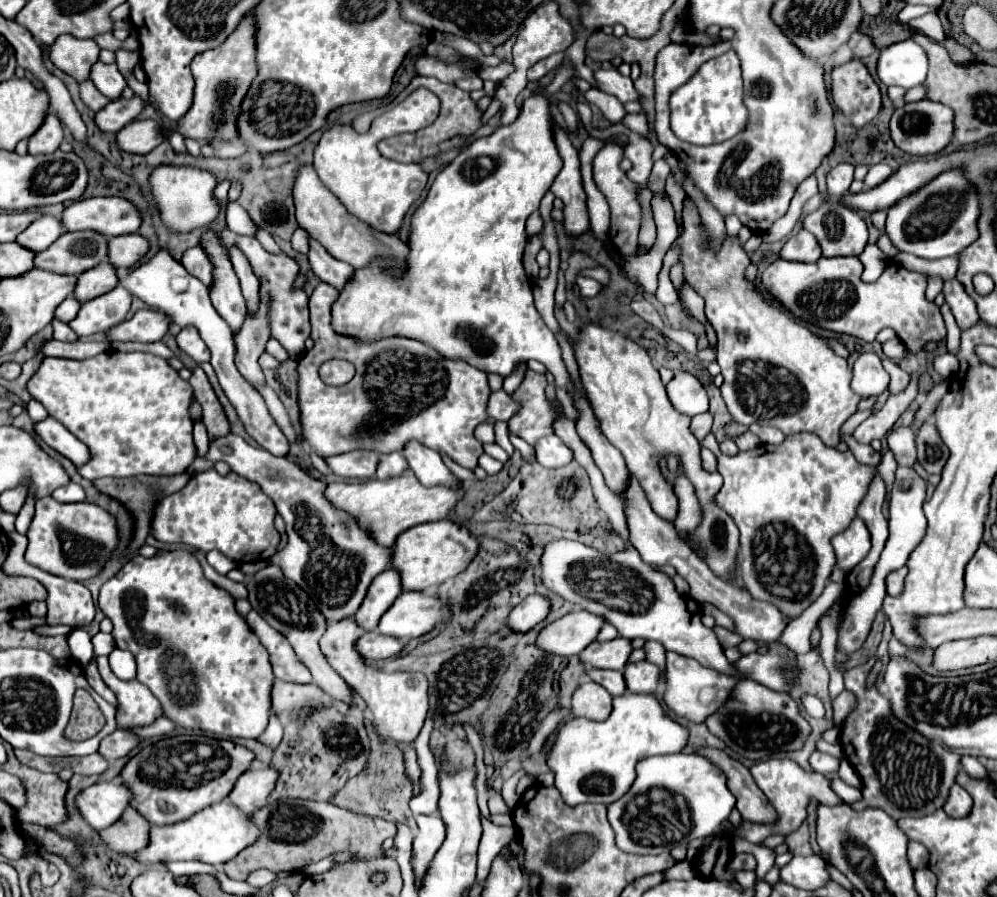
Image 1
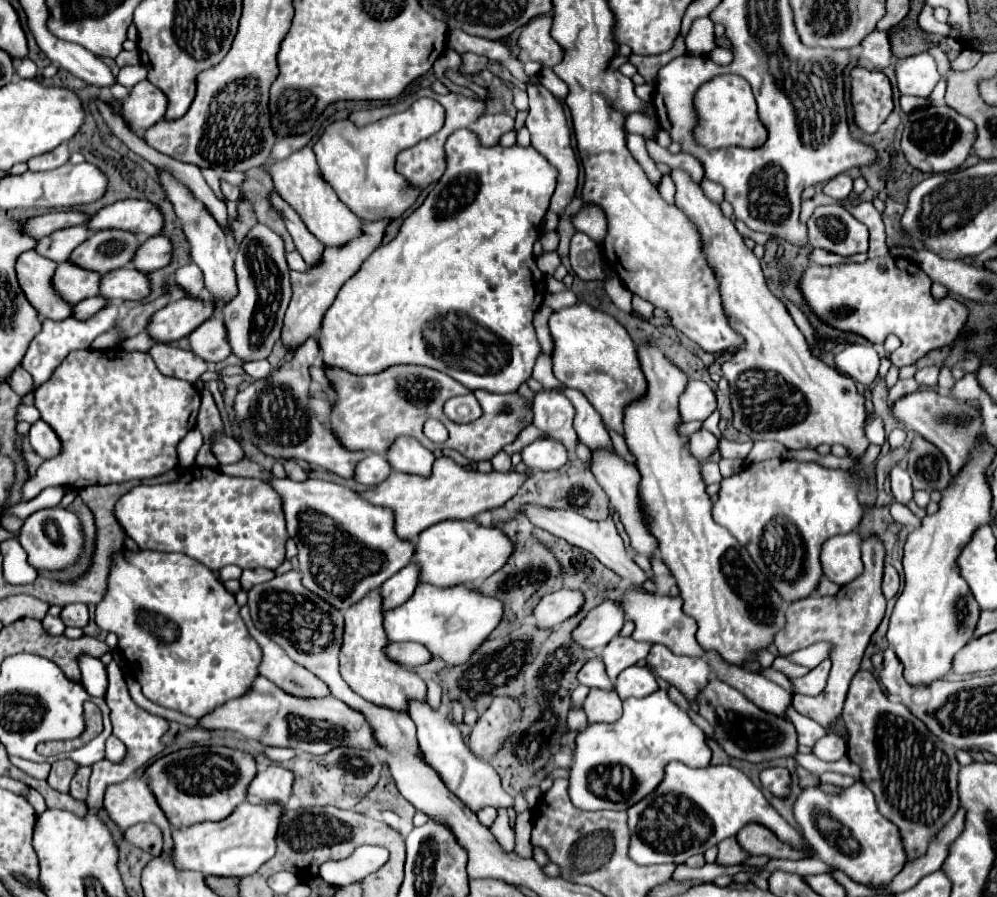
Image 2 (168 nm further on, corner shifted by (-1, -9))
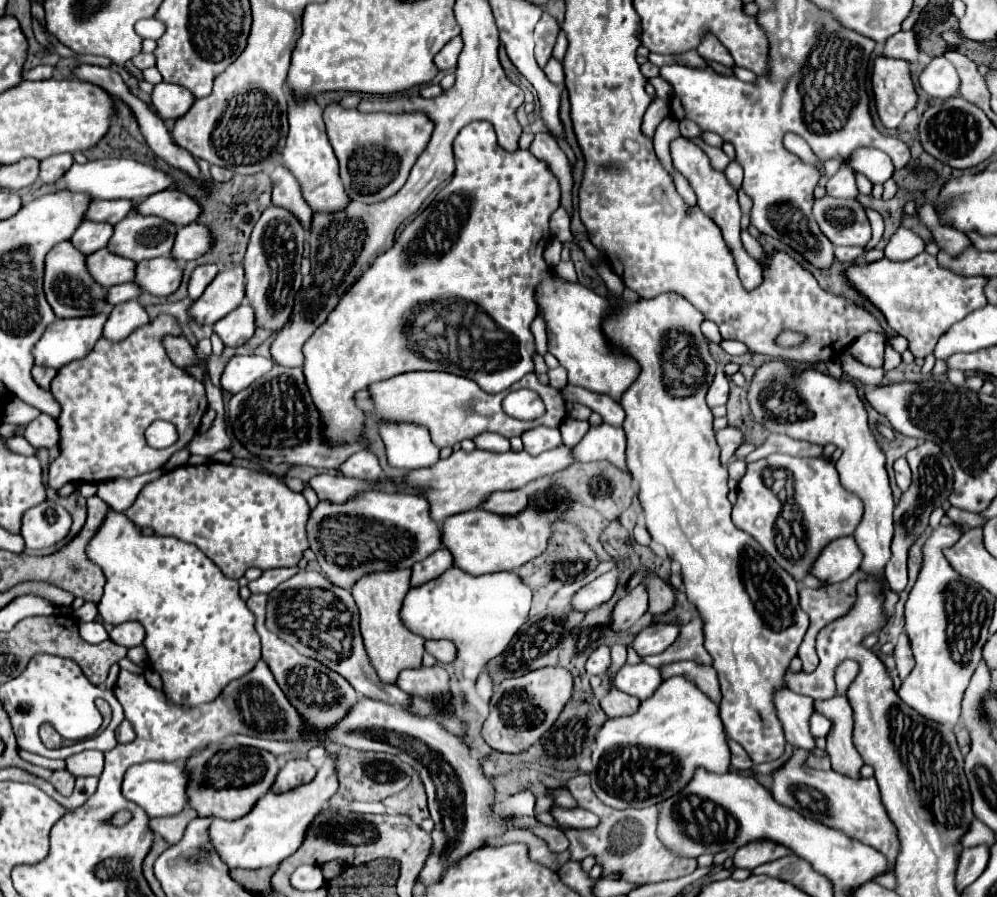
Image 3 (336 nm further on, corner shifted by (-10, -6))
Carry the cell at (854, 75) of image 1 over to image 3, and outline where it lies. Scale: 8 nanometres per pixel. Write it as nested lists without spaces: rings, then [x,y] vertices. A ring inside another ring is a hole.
[[[879,56],[873,66],[871,82],[873,82],[873,94],[879,118],[885,128],[895,130],[901,124],[903,116],[917,104],[917,98],[901,98],[899,102],[895,98],[895,108],[893,108],[893,94],[917,94],[911,80],[909,62]]]

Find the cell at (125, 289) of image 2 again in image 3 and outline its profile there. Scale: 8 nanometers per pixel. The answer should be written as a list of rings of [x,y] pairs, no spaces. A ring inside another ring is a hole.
[[[171,256],[143,260],[141,264],[137,264],[135,284],[139,284],[143,290],[155,296],[173,294],[179,288],[181,280],[183,280],[183,270]]]

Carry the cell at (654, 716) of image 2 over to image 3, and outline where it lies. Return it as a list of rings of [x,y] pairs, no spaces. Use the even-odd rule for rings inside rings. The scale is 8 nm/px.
[[[673,676],[661,682],[657,692],[643,700],[639,710],[631,716],[607,720],[601,732],[597,734],[597,748],[593,750],[593,790],[601,802],[613,808],[645,808],[653,804],[661,804],[669,796],[675,796],[689,784],[693,772],[697,768],[705,768],[707,772],[721,774],[729,772],[729,746],[725,738],[725,730],[719,718],[719,704],[709,700],[695,684],[681,676]]]

